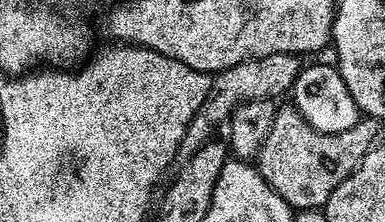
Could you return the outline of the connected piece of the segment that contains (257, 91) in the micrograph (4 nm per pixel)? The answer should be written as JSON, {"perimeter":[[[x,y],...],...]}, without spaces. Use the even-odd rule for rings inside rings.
{"perimeter":[[[281,52],[280,54],[265,55],[264,58],[245,60],[234,67],[229,67],[217,73],[212,79],[210,90],[200,104],[199,110],[193,115],[192,122],[186,128],[186,135],[181,139],[178,147],[177,159],[186,161],[206,143],[211,141],[211,136],[216,128],[225,125],[234,112],[236,105],[244,101],[275,99],[278,95],[289,93],[294,86],[295,78],[302,69],[301,57],[297,53]]]}

